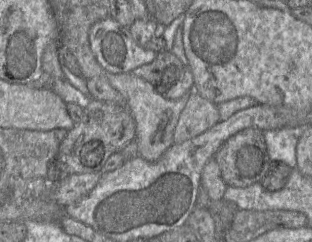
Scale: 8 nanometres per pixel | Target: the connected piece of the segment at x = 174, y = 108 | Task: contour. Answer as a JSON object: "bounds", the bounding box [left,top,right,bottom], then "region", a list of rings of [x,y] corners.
{"bounds":[106,72,190,162],"region":[[[131,72],[106,73],[106,76],[111,86],[123,96],[124,104],[134,118],[135,140],[138,145],[139,156],[148,162],[157,161],[174,144],[174,130],[190,93],[183,95],[180,99],[169,100],[159,94],[149,82]]]}

